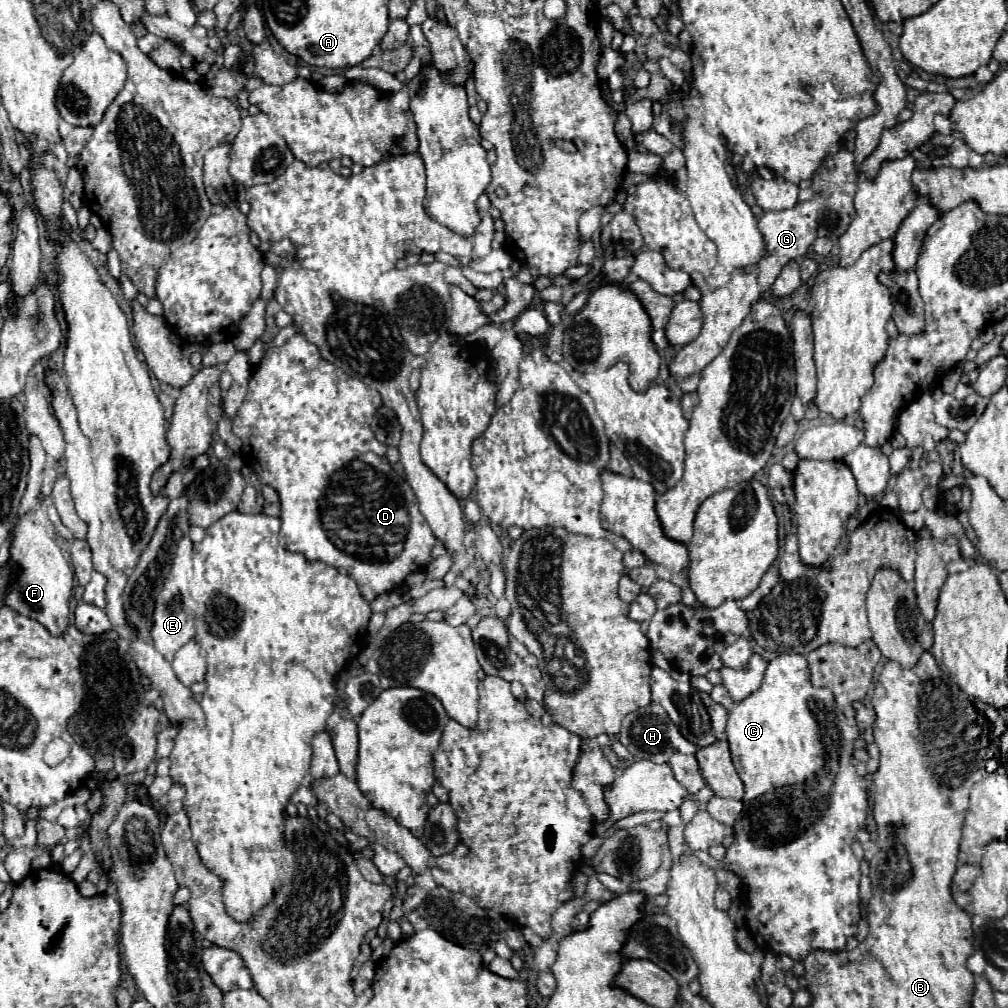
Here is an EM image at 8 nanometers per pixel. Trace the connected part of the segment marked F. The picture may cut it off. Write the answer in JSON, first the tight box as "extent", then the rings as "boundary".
{"extent":[4,478,74,636],"boundary":[[[31,478],[20,503],[20,515],[24,516],[18,516],[12,528],[12,546],[10,546],[10,558],[18,566],[18,572],[14,584],[8,586],[4,604],[20,612],[22,616],[38,620],[52,634],[64,636],[68,626],[68,598],[74,588],[74,572],[67,560],[70,554],[62,553],[64,551],[61,550],[61,540],[70,540],[74,538],[74,534],[62,524],[50,495],[47,498],[32,499]]]}

